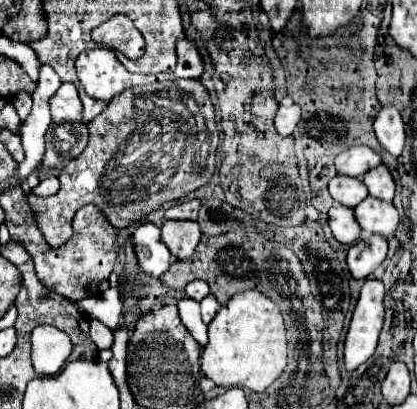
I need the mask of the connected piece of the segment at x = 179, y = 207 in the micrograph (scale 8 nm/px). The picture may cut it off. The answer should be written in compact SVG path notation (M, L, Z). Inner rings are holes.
M190 199L190 201L180 201L176 205L172 205L166 211L166 219L196 219L198 217L198 209L200 209L200 201L198 199Z

